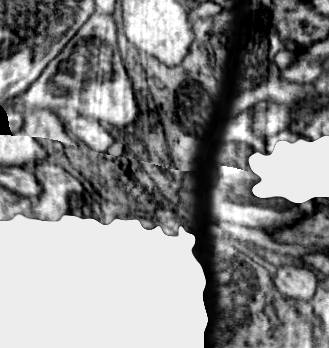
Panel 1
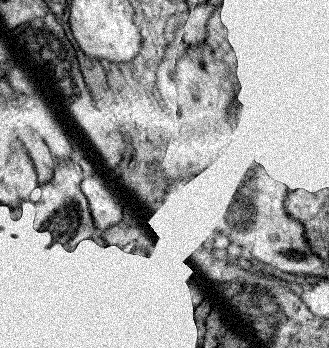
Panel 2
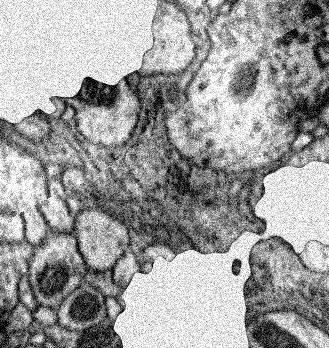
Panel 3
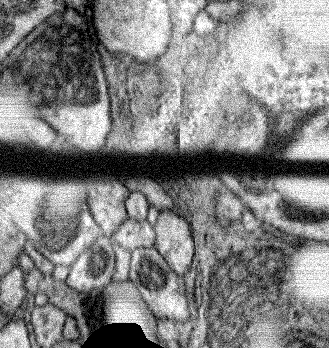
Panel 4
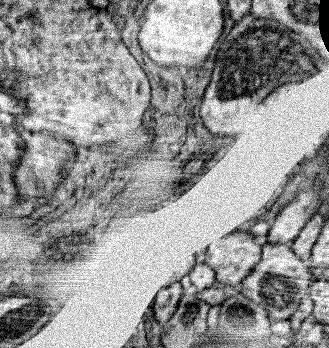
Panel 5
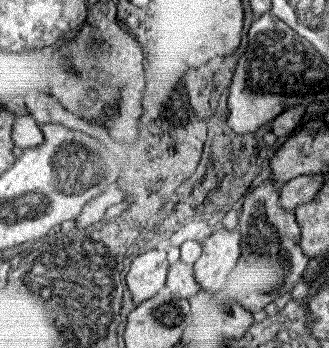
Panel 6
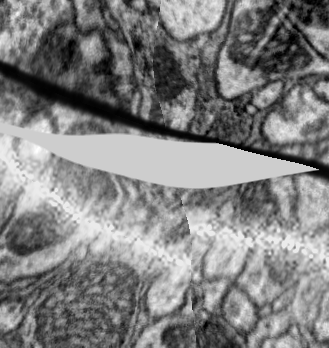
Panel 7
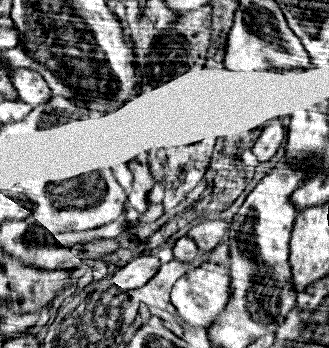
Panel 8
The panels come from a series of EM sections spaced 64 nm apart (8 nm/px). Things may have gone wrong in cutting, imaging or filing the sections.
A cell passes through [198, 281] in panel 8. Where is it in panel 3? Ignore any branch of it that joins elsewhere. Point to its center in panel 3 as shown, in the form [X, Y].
[101, 239]

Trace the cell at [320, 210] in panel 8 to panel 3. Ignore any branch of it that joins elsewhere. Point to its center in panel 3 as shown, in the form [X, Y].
[7, 179]

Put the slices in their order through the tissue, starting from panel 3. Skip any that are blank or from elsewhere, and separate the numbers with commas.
3, 5, 2, 4, 6, 7, 1, 8

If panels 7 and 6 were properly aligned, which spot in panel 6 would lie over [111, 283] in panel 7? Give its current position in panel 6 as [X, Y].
[94, 264]

